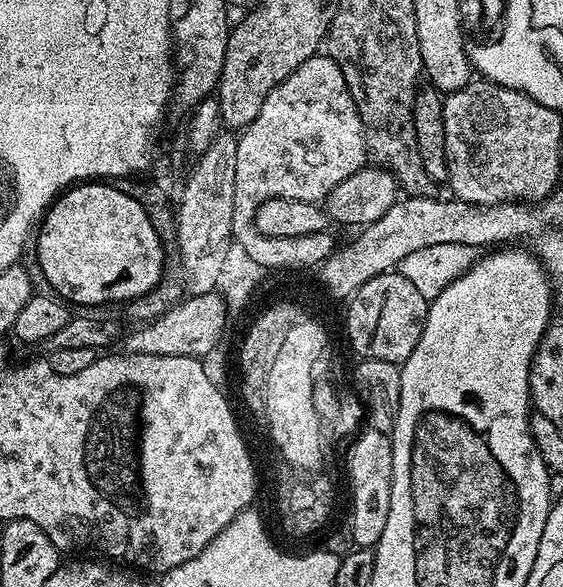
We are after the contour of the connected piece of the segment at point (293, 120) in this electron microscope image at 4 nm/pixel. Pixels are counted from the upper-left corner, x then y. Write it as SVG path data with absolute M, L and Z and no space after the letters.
M317 55L306 59L306 63L302 63L298 67L298 71L294 71L286 80L278 83L278 87L274 87L274 91L270 91L270 95L266 95L266 103L262 103L262 111L258 111L254 123L250 123L239 134L238 138L234 209L240 209L240 217L244 217L244 221L250 221L252 224L254 224L254 215L258 211L258 207L262 207L262 203L266 203L268 199L298 199L299 201L323 202L324 198L329 197L334 191L334 187L338 187L338 183L342 183L342 179L350 179L350 175L354 175L354 171L365 168L368 155L366 143L364 142L362 119L358 115L358 107L346 87L346 79L342 79L342 71L338 67L338 63L334 63L334 59L327 55Z

